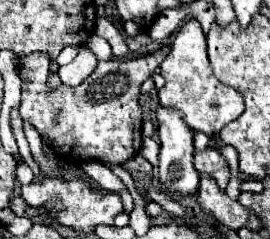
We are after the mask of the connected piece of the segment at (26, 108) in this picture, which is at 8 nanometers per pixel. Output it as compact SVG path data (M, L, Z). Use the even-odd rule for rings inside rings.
M170 44L164 48L140 56L136 60L110 60L98 62L96 70L76 88L58 86L58 90L48 90L48 64L50 58L42 52L34 52L20 58L20 78L22 82L22 104L20 116L30 120L34 128L44 136L48 136L50 146L60 158L68 162L84 162L84 160L104 160L108 164L124 164L132 160L142 148L142 110L138 104L140 86L146 78L150 78L160 62L170 54ZM60 114L58 124L54 124L54 116Z

